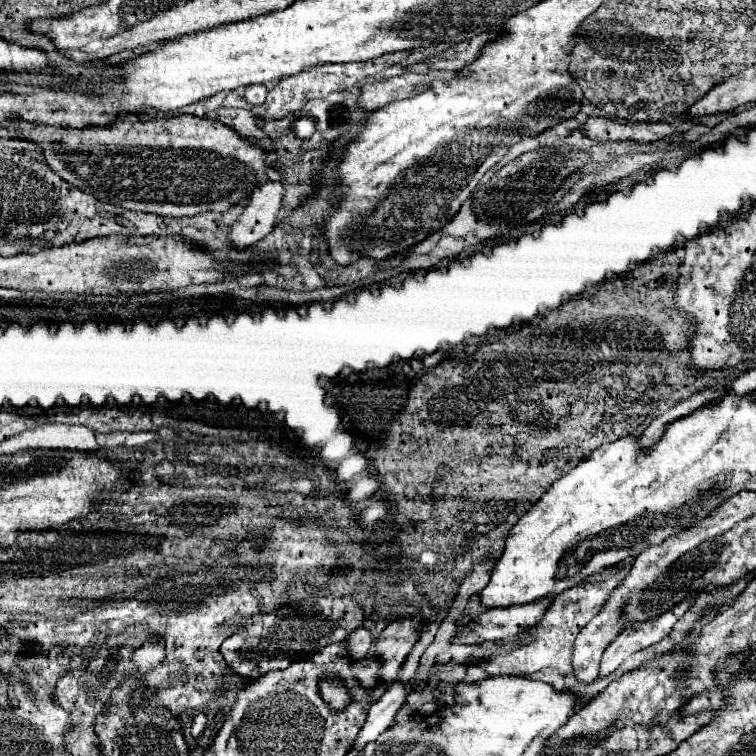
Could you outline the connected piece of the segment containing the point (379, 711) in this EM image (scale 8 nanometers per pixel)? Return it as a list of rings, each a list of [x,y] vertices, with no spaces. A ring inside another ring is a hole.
[[[410,679],[406,685],[396,681],[394,685],[390,685],[390,689],[370,707],[366,723],[362,727],[362,731],[358,733],[358,739],[354,741],[352,749],[354,751],[362,751],[368,743],[376,741],[380,733],[384,733],[388,727],[392,727],[394,723],[394,715],[396,711],[404,705],[406,695],[412,691],[414,679]]]

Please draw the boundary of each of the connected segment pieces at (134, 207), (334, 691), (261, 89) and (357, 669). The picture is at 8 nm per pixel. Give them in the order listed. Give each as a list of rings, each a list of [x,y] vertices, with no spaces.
[[[134,115],[122,119],[118,117],[118,121],[98,131],[92,127],[46,127],[42,123],[18,119],[16,123],[12,123],[12,129],[20,139],[30,141],[42,149],[46,165],[58,177],[104,203],[112,203],[130,211],[156,213],[164,217],[194,217],[206,211],[222,213],[238,203],[246,203],[256,187],[270,181],[268,169],[272,169],[272,163],[268,163],[268,151],[262,149],[258,143],[244,139],[232,127],[220,121],[194,115],[178,115],[168,119],[156,117],[150,121],[134,119]]]
[[[338,675],[322,679],[320,693],[328,701],[328,705],[332,711],[340,711],[348,705],[348,691],[344,689],[344,685],[342,685],[342,681],[340,681]]]
[[[250,85],[250,87],[244,87],[244,97],[248,103],[252,105],[262,105],[264,99],[266,99],[266,85]]]
[[[368,656],[362,661],[354,661],[354,677],[364,689],[374,689],[378,687],[378,667],[380,659],[376,656]]]

